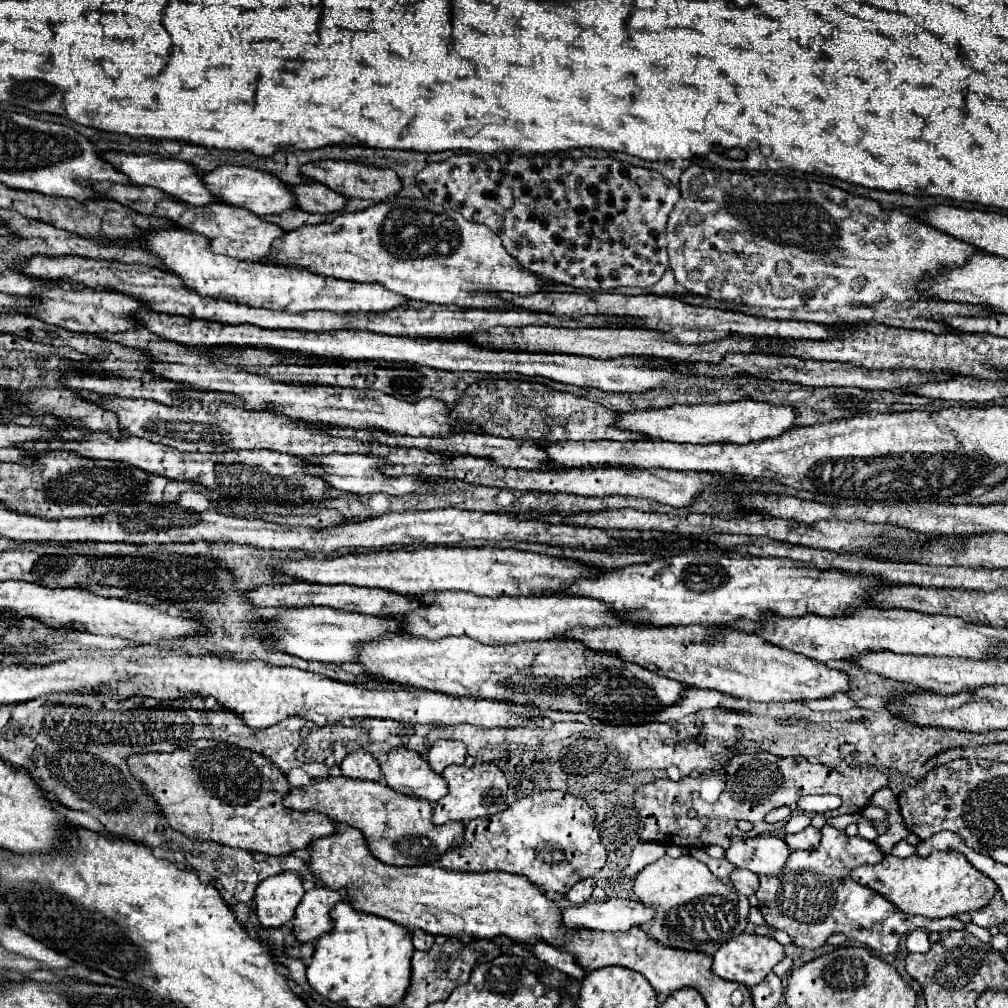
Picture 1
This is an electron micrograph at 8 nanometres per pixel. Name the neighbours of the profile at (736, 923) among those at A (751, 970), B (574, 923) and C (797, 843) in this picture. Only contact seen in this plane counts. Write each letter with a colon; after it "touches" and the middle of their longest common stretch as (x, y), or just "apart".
A: touches (728, 941)
B: touches (649, 908)
C: apart

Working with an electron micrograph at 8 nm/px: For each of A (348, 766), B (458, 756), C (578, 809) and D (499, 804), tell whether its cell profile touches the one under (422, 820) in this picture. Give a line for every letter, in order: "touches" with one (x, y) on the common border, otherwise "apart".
A: touches (361, 779)
B: apart
C: touches (454, 847)
D: touches (443, 823)

